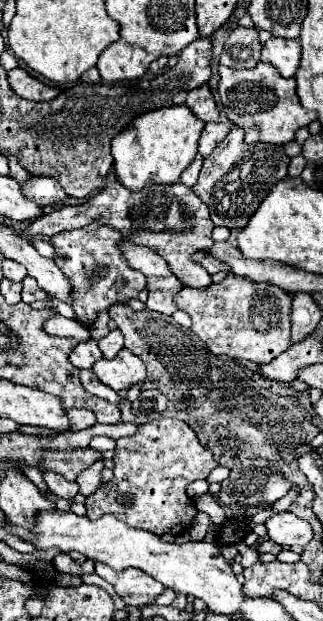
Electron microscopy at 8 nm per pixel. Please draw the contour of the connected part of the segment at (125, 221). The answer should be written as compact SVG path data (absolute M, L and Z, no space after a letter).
M110 181L102 191L98 191L94 197L90 197L82 205L66 205L50 215L42 215L40 219L32 221L24 231L20 231L20 237L32 239L34 235L46 235L54 237L56 233L64 229L80 229L90 223L108 225L116 231L120 231L128 241L146 245L160 257L164 257L172 269L172 273L186 285L186 287L208 287L212 285L210 275L194 263L192 247L210 247L212 241L212 229L214 223L210 219L208 207L200 201L200 197L188 189L184 183L176 185L148 185L142 191L128 191L118 181Z

